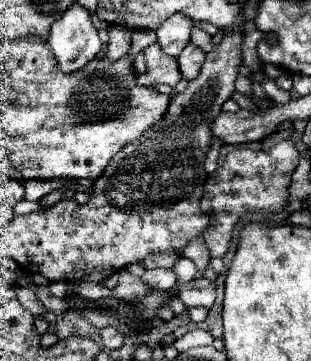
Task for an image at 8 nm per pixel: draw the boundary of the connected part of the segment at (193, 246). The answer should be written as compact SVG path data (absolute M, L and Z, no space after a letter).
M201 235L186 246L182 255L192 260L198 269L207 268L210 259L208 248Z

